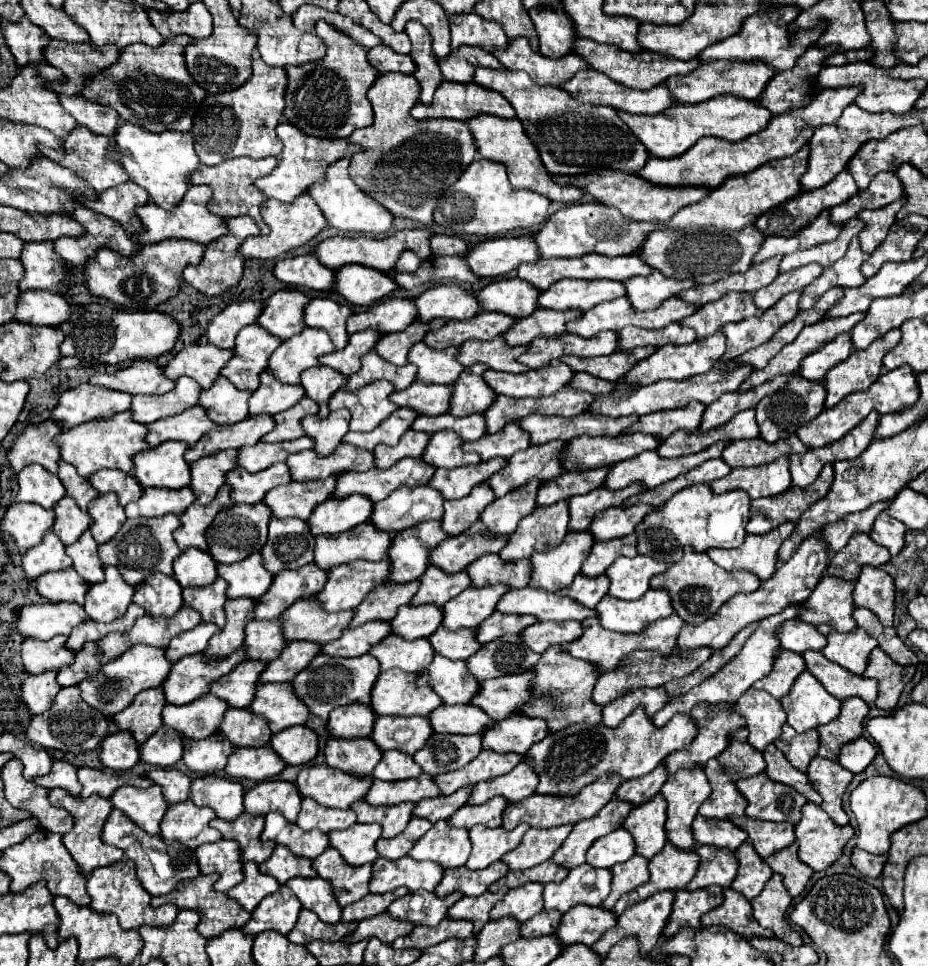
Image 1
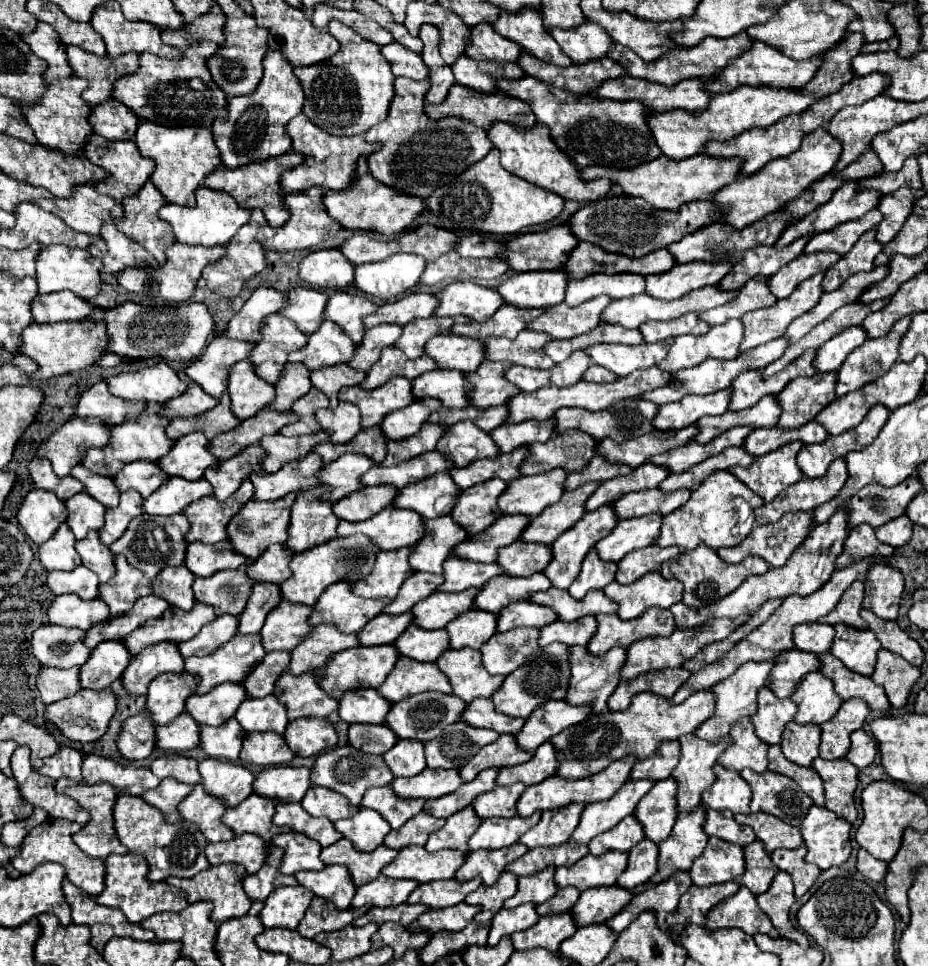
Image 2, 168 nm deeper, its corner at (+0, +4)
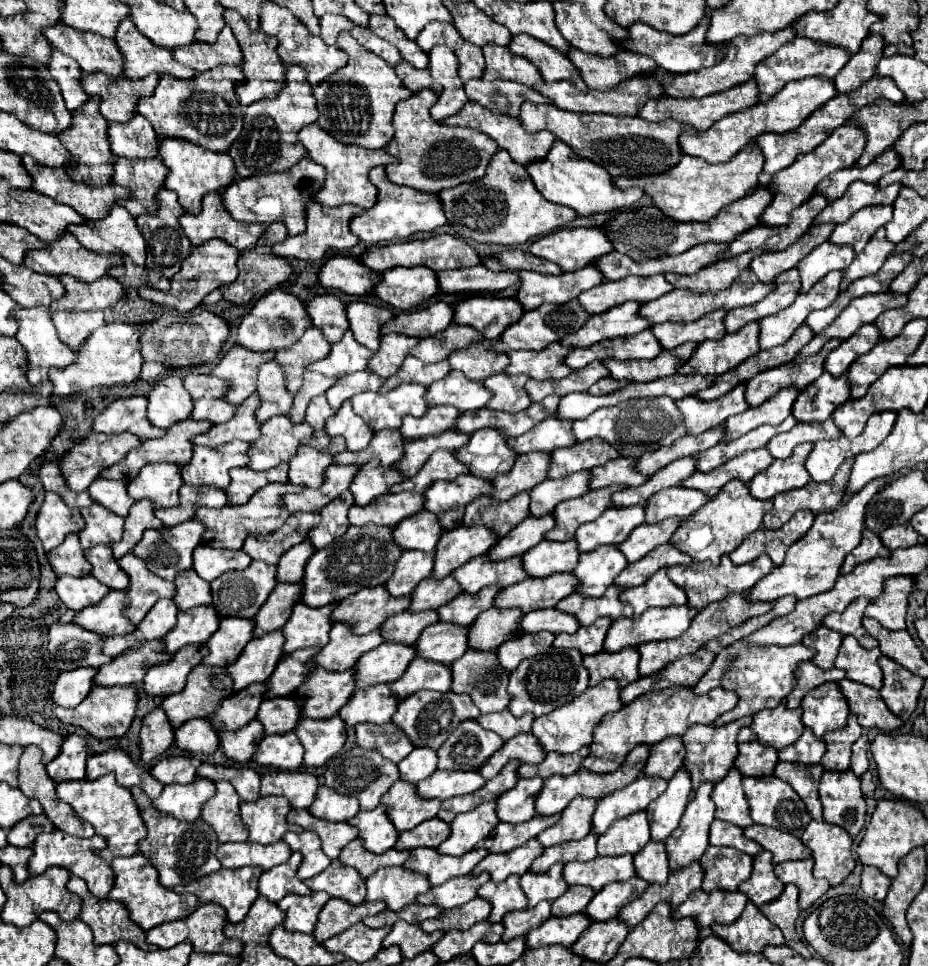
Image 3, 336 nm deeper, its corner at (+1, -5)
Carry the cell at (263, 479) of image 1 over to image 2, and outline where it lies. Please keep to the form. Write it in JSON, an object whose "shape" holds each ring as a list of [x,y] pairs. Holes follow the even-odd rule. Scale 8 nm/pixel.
{"shape":[[[312,453],[298,463],[290,463],[282,467],[278,473],[268,473],[268,475],[252,475],[254,483],[254,499],[256,501],[276,501],[282,499],[288,493],[298,493],[298,491],[310,491],[320,487],[316,483],[316,471],[320,467],[326,467],[322,459]]]}

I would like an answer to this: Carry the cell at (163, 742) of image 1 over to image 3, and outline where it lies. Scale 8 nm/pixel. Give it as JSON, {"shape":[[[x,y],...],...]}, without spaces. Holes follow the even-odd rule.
{"shape":[[[205,718],[187,720],[181,728],[175,730],[173,746],[191,754],[213,754],[219,748],[217,730]]]}

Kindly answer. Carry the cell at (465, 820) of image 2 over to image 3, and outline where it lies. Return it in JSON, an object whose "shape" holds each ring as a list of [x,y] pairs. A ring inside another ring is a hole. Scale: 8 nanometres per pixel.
{"shape":[[[485,802],[471,812],[457,814],[451,822],[449,838],[443,844],[439,844],[437,852],[463,856],[463,852],[473,850],[479,840],[487,838],[497,824],[499,820],[495,816],[495,802]]]}

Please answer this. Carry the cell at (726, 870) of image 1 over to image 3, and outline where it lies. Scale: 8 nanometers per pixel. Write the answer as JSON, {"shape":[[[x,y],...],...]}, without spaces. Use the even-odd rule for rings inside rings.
{"shape":[[[709,846],[703,858],[699,860],[703,868],[703,890],[737,890],[741,882],[751,876],[753,858],[735,848]]]}

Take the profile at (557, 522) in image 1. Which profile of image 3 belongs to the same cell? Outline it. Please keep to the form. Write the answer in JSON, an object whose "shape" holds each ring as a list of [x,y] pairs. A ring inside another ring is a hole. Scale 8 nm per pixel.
{"shape":[[[613,484],[607,488],[599,488],[595,492],[587,492],[579,498],[561,502],[553,512],[555,526],[553,526],[553,530],[549,530],[545,534],[545,538],[557,540],[557,542],[573,540],[573,534],[581,524],[599,518],[603,514],[603,510],[607,510],[611,506],[611,494],[617,490],[621,490],[619,484],[617,486]]]}

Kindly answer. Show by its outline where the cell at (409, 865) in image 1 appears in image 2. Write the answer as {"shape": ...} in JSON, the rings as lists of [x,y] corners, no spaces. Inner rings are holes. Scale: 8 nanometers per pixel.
{"shape":[[[404,847],[398,857],[382,869],[384,875],[394,879],[414,879],[418,883],[428,883],[436,879],[452,879],[462,867],[468,853],[462,851],[438,851],[430,853],[424,847]]]}

